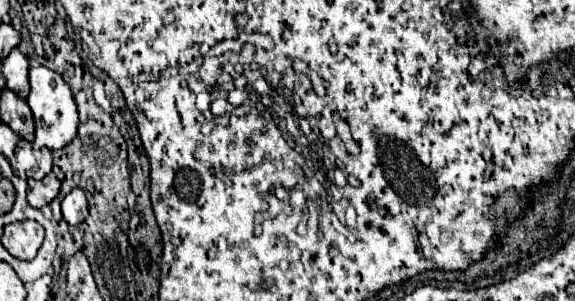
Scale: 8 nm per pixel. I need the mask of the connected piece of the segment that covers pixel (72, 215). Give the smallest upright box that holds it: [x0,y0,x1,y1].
[61,187,87,225]

